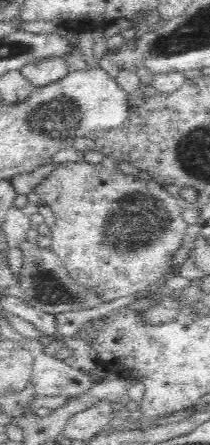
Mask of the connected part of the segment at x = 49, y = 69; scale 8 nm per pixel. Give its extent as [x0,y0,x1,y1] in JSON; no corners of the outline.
[20,56,68,88]

